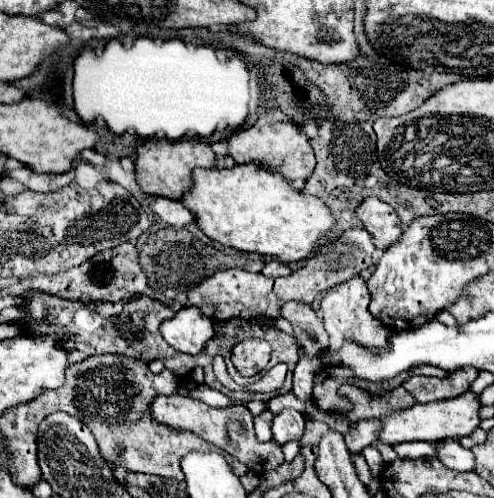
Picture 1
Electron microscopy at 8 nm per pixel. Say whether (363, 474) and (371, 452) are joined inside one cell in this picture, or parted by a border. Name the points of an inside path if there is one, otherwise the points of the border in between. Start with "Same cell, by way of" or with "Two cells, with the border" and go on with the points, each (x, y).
Two cells, with the border (361, 454), (366, 459), (366, 462), (368, 463), (373, 478)

